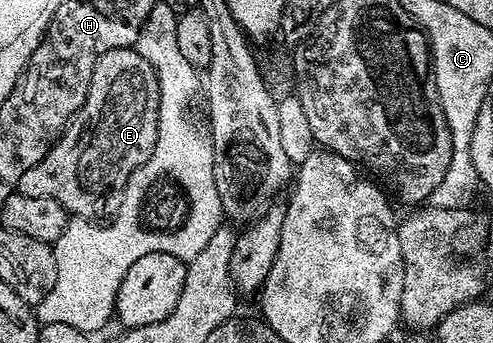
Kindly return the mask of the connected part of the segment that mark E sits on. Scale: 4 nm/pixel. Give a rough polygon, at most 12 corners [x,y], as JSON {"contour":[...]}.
{"contour":[[134,48],[82,108],[19,193],[99,214],[158,140],[160,80]]}

